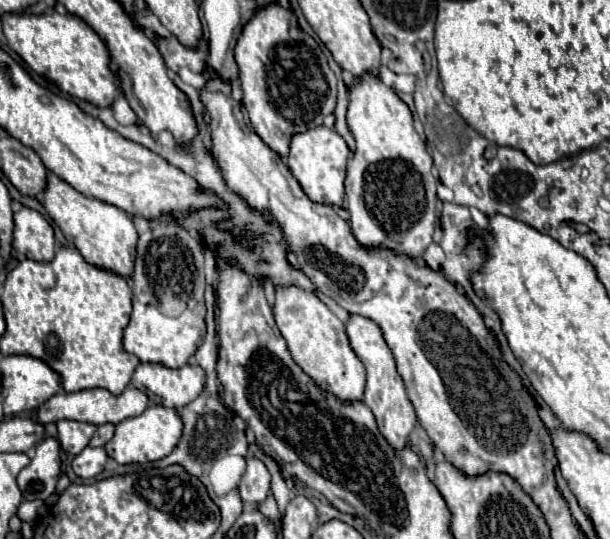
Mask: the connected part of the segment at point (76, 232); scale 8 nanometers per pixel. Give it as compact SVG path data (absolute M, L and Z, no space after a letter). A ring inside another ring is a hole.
M53 173L47 175L47 191L43 193L43 205L51 219L63 231L65 239L83 255L87 263L121 277L133 275L139 233L133 225L133 219L125 211L97 199L87 199Z

